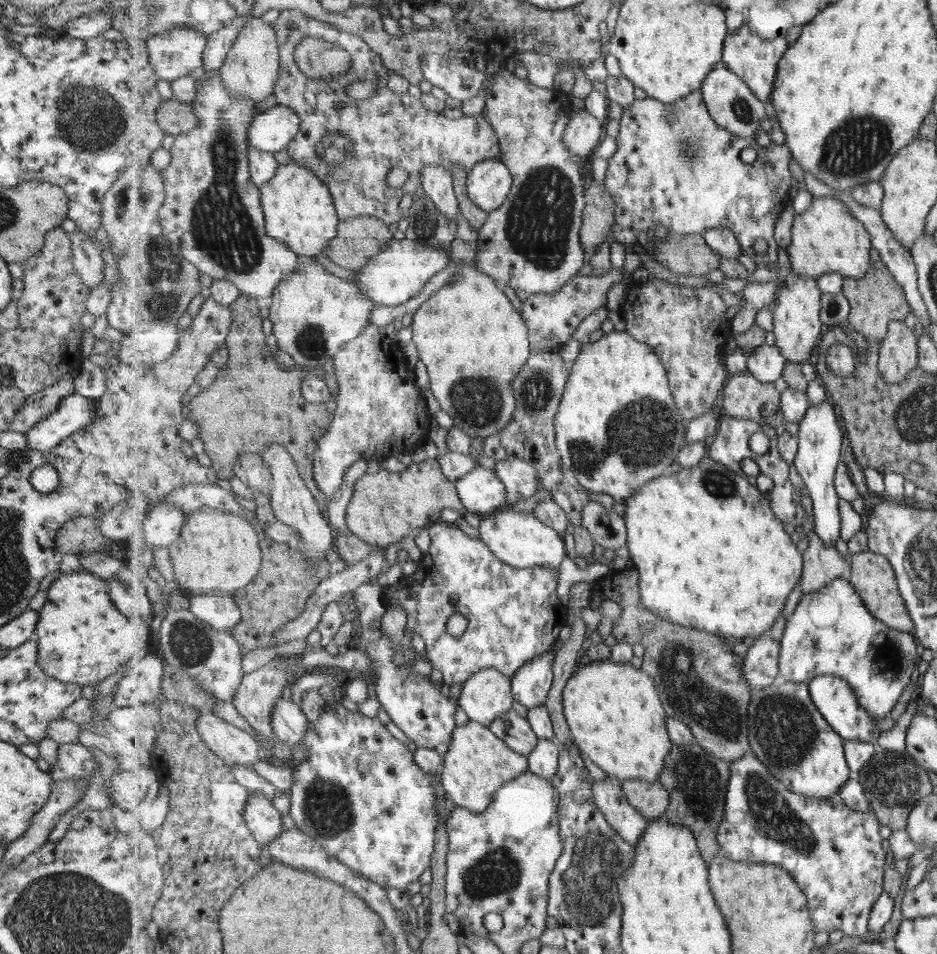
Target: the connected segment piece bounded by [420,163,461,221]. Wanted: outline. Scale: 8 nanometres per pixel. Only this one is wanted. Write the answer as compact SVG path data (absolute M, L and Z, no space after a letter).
M429 163L420 172L422 189L433 200L437 208L452 221L456 221L460 210L460 202L453 192L453 176L439 163Z

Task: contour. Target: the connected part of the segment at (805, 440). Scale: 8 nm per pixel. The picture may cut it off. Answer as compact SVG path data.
M830 401L821 404L810 403L810 407L799 423L798 432L799 450L794 460L794 466L799 472L804 485L809 490L809 496L813 500L814 529L824 540L823 544L833 548L841 538L843 530L843 517L839 509L839 500L835 487L835 477L841 458L843 458L843 430L839 424L839 417Z

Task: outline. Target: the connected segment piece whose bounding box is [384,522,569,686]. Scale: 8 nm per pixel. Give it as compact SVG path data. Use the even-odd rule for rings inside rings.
M438 522L427 529L431 538L429 550L423 554L413 573L403 576L396 584L385 587L384 600L387 607L398 604L408 612L408 628L417 640L420 639L420 657L442 673L443 682L449 686L463 686L471 676L491 667L513 678L525 663L551 650L559 640L561 628L568 624L569 611L559 601L558 572L554 568L541 565L517 568L505 564L483 539L469 538L455 524ZM450 593L458 597L456 607L451 603ZM456 612L468 621L468 626L461 635L447 634L447 620Z

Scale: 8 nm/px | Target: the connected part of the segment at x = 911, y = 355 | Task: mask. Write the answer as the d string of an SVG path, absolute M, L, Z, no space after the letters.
M891 321L888 335L879 349L878 368L887 382L903 382L919 366L919 342L904 321Z

